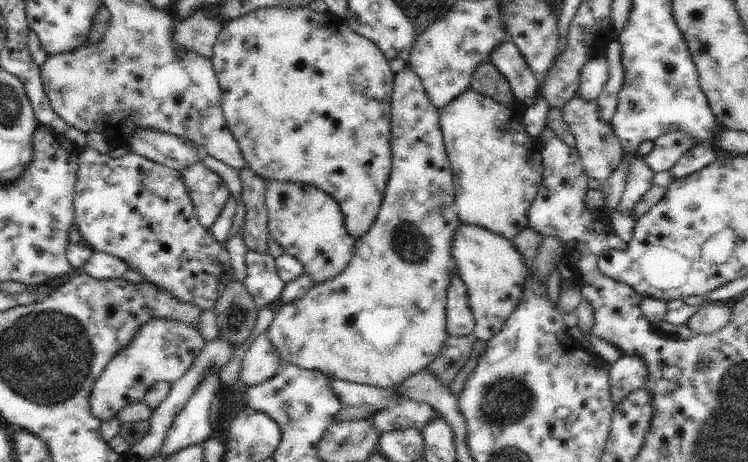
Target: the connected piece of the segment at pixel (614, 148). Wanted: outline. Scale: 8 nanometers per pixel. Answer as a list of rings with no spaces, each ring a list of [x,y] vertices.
[[[578,94],[568,100],[562,106],[564,122],[570,126],[576,140],[576,150],[582,158],[584,170],[590,178],[604,182],[618,168],[618,164],[626,154],[622,148],[619,138],[612,128],[612,122],[604,122],[600,118],[598,100],[584,100]]]

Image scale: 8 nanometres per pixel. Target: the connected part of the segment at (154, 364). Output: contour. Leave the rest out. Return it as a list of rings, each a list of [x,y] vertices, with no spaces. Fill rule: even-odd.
[[[166,318],[150,320],[136,332],[134,340],[126,348],[113,355],[108,366],[96,379],[90,392],[92,416],[101,421],[110,420],[128,404],[142,401],[144,394],[156,382],[165,380],[172,385],[190,370],[190,366],[206,344],[195,325],[172,322]]]

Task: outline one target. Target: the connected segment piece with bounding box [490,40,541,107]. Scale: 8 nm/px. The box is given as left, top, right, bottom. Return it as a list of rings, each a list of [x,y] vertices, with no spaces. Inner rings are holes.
[[[507,40],[492,50],[490,58],[490,62],[510,83],[515,98],[527,107],[532,106],[538,98],[541,78],[532,72],[518,47]]]

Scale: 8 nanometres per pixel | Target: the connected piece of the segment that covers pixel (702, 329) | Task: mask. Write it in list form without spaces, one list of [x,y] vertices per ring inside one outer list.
[[[712,303],[693,313],[687,320],[687,325],[694,334],[714,334],[724,328],[732,318],[732,308],[726,304]]]

